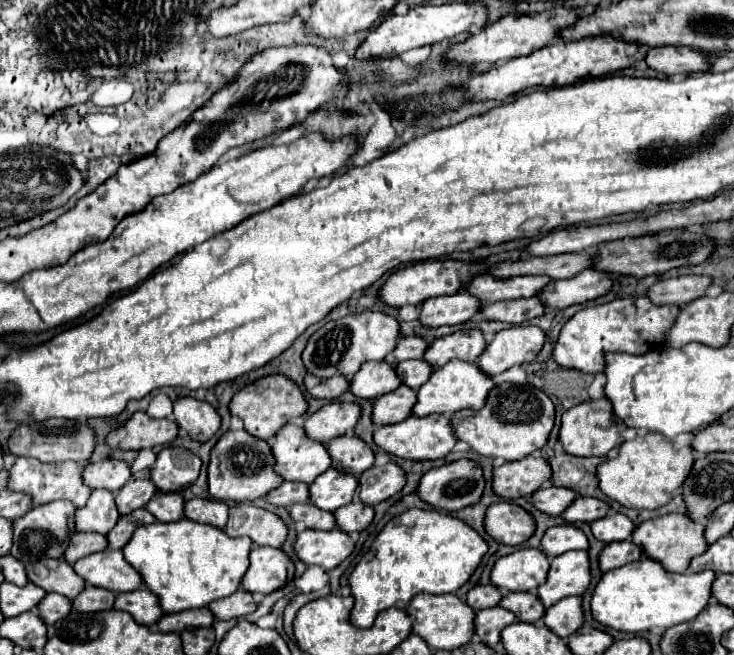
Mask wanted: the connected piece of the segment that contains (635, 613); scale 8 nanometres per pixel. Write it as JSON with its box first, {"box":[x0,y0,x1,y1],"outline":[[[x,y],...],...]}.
{"box":[592,556,716,634],"outline":[[[642,556],[642,560],[606,572],[602,576],[592,596],[592,616],[600,624],[620,632],[636,634],[650,628],[666,630],[676,624],[690,622],[708,606],[714,578],[716,574],[712,570],[704,570],[698,574],[668,572],[660,562]]]}

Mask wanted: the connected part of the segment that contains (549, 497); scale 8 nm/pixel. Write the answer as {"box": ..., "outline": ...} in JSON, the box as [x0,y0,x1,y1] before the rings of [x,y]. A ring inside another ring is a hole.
{"box":[532,486,578,516],"outline":[[[544,486],[538,492],[534,492],[532,504],[550,516],[560,516],[576,500],[576,496],[578,494],[572,488]]]}

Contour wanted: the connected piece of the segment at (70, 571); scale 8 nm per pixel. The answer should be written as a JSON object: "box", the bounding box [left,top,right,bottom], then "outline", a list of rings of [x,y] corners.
{"box":[26,558,86,598],"outline":[[[42,558],[38,562],[32,562],[26,566],[28,580],[34,582],[36,586],[44,588],[46,592],[58,592],[68,598],[76,598],[86,582],[76,574],[76,570],[64,560],[52,560],[52,558]]]}

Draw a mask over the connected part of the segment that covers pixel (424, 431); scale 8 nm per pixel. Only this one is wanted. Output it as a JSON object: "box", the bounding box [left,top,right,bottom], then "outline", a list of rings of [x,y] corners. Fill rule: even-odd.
{"box":[374,414,458,460],"outline":[[[432,414],[432,416],[408,416],[406,420],[398,422],[398,424],[388,424],[388,426],[380,426],[374,432],[374,442],[388,454],[394,454],[398,458],[412,458],[412,460],[438,460],[444,458],[454,444],[458,442],[456,434],[452,432],[452,424],[450,418],[442,416],[442,414]]]}

